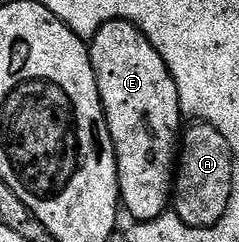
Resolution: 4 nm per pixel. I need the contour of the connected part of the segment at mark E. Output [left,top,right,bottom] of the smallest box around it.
[88,21,183,222]

